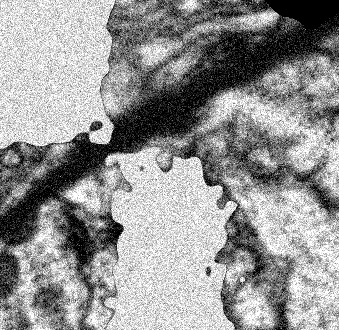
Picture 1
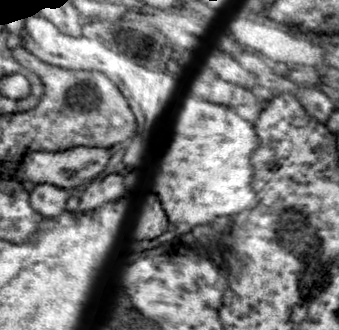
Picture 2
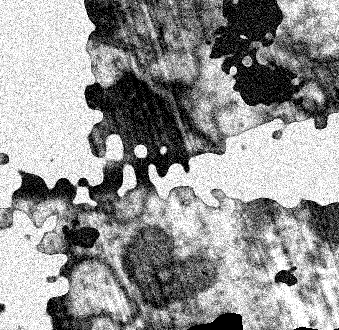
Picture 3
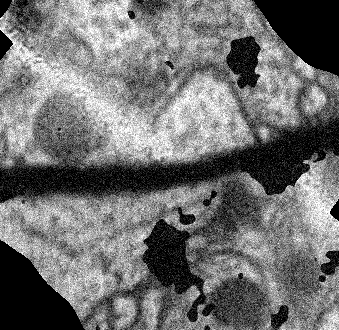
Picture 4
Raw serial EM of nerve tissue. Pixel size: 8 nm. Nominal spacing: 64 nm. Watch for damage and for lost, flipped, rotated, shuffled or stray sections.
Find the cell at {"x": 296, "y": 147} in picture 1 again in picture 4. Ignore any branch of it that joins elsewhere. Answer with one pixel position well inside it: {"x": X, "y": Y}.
{"x": 125, "y": 311}

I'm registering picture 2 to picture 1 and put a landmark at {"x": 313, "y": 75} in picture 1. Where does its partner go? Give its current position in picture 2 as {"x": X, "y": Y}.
{"x": 14, "y": 138}

